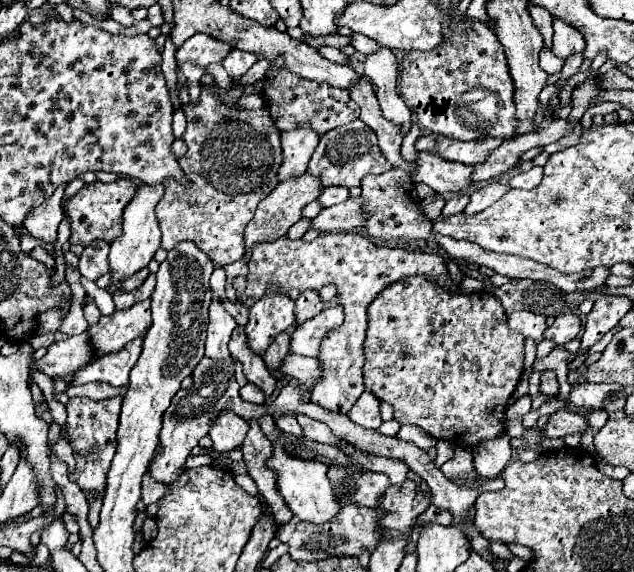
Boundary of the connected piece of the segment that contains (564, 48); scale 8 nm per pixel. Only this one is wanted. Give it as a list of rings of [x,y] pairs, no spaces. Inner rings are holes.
[[[554,19],[554,43],[552,43],[552,53],[560,59],[568,59],[570,55],[576,55],[584,51],[584,37],[570,25],[566,25],[560,19]]]

